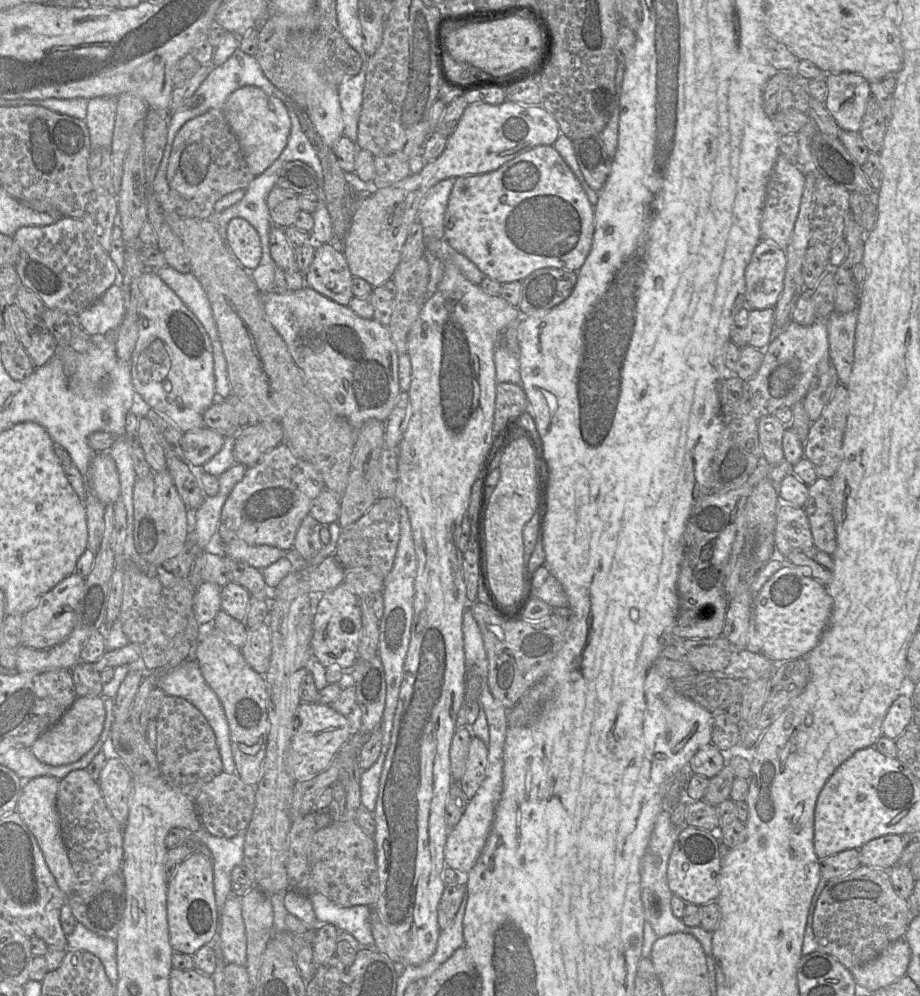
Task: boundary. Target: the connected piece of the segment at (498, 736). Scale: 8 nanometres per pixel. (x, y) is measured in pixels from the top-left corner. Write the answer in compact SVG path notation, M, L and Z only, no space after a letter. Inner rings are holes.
M488 676L486 681L482 682L482 695L480 695L478 702L485 711L489 726L489 744L487 745L488 764L486 774L476 794L468 801L466 809L459 822L454 827L450 828L444 850L446 866L467 873L469 873L477 862L485 845L494 819L495 808L502 793L503 753L508 728L508 709L493 697L488 686Z

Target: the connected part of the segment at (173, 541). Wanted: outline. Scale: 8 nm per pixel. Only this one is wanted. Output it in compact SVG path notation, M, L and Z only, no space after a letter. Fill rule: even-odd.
M150 472L144 478L137 478L133 491L134 529L133 540L138 554L148 563L161 564L176 556L188 540L188 507L180 497L170 472Z

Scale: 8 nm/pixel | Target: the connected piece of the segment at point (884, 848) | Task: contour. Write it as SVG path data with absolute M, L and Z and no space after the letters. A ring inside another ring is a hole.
M886 834L868 841L859 850L862 865L889 871L899 864L903 837L899 834Z

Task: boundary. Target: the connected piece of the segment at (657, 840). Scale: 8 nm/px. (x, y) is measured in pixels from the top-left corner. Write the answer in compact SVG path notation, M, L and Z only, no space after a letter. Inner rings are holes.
M662 809L657 815L648 845L640 863L641 901L644 921L651 925L657 937L677 932L691 934L700 942L705 954L712 955L712 932L706 931L701 926L686 926L682 919L675 917L672 912L671 898L673 892L668 885L667 869L674 843L678 838L681 828L676 827L670 817L671 809Z

